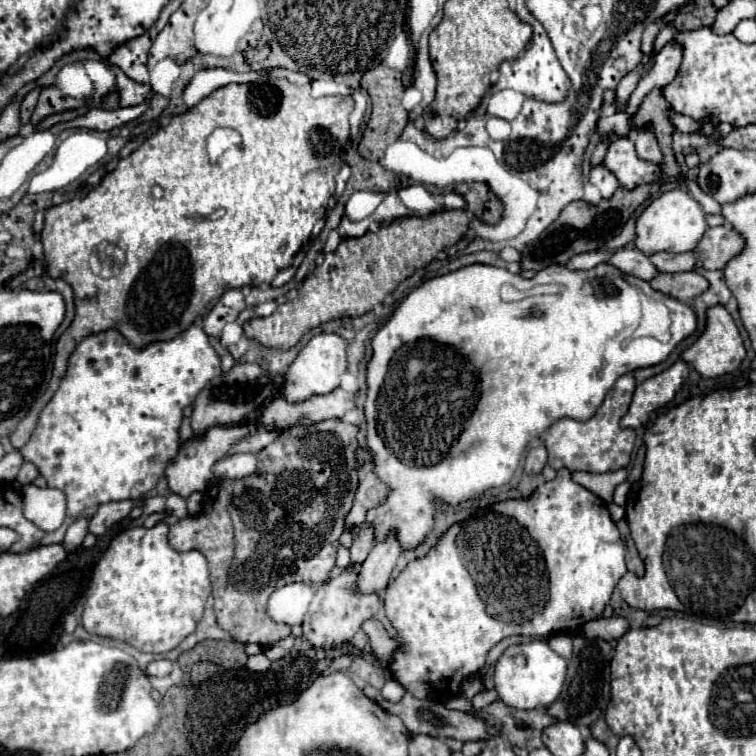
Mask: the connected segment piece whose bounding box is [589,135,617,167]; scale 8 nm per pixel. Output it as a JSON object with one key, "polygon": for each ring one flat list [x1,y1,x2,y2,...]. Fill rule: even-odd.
{"polygon":[[609,135,609,139,607,141,601,141,597,147,595,147,595,151,593,151,593,155,591,155,591,167,597,167,599,163,603,163,603,159,605,159,605,151,607,151,607,145,613,141,613,139,617,139,615,135]]}

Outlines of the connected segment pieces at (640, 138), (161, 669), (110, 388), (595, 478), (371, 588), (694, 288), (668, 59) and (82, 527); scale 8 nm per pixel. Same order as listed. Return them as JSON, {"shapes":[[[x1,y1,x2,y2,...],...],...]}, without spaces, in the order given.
{"shapes":[[[651,129,637,131,635,147,637,147,639,159,647,159,649,163,659,163,661,165,661,149,659,149,657,139,655,139,655,135,653,135]],[[159,659,159,661,153,661,153,663,149,663,147,665,147,669,145,669,145,675,147,677,165,677,165,675,169,675,171,673,171,661,167,661,167,659]],[[195,323,171,341,155,341,143,349,133,349,115,329,89,335,69,357,65,377,53,399,39,413,37,427,31,439,21,447,21,453,25,461,31,461,47,479,47,487,65,493,69,519,81,517,81,513,93,505,143,499,179,449,183,407,193,403,197,393,217,375,221,375,221,359,211,347,207,333]],[[619,469,619,471,611,471,611,473,601,473,601,475,575,471,571,477,573,477,575,483,579,483,581,487,585,487,587,491,593,491,595,495,599,495,605,503,611,503,613,489,627,479,627,471]],[[395,537,385,539,383,543,377,543,367,559,359,565,359,583,355,583,355,589,361,595,369,593,381,593,391,577,391,571,397,563,397,557,401,555,401,547]],[[695,271,687,273,659,273,655,279,649,281,651,287,663,295,669,295,673,299,679,299,683,303,689,303,693,297,701,295,709,283]],[[671,39,655,57,653,67,641,77,637,89,631,93,629,97,629,105,627,105,627,113,633,115,635,109,639,107,639,103,643,101,643,97,653,89,653,87,665,87,667,83,671,83,681,67,683,61,683,45,675,39]],[[81,517,81,519,77,519,75,523,71,523,71,527,67,529,67,535,65,535,65,539,63,539,65,549,67,549,67,551,73,551,73,549,81,547,85,535,87,535,87,519]]]}

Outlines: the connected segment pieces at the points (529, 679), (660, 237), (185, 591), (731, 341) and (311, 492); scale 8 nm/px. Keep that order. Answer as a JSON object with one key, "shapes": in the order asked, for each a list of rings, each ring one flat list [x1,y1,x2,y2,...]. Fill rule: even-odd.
{"shapes":[[[531,641,509,647,495,665,495,689,499,699,515,709,549,707,559,697,567,675,567,661,557,655,547,641]],[[671,189,671,191,663,193,661,197,657,197,637,219,635,245,645,255,653,255,659,251,687,253,687,251,695,249,695,245,699,243,699,239,703,237,703,233,707,229,709,229,709,225,705,221,705,213,703,213,701,205,687,191]],[[159,521,155,527,131,527,119,533,97,561,83,609,83,627,91,635,125,641,143,653,167,653,197,629,205,601,211,595,207,559,199,551,179,553,167,543,169,525]],[[723,305,709,307,705,329,701,337,697,337,697,341,689,349,683,351,683,361,691,363,701,377,719,377,719,375,735,371,743,359,745,359,745,347,743,347,743,339,739,335,739,329,733,317]],[[329,419,329,421,321,421,321,423,315,423,315,425,301,425,301,427,291,427,287,431,283,431,271,445,267,445,265,449,259,451,259,469,261,469,261,475,259,477,243,477,243,479,235,479,231,481,233,485,233,493,231,493,231,499,229,499,229,505,227,505,227,511,233,519,233,531,235,531,235,555,233,555,233,561,231,561,231,567,227,571,227,589,223,591,223,595,219,595,219,599,215,599,215,617,217,617,217,625,227,631,231,635,233,641,237,643,255,643,259,647,271,647,273,643,285,639,291,635,291,627,287,625,279,625,275,621,271,621,267,615,265,615,265,597,275,591,277,587,281,585,287,585,287,583,293,583,293,581,305,581,305,583,325,583,327,579,331,579,331,569,335,567,335,553,337,553,337,541,343,533,343,521,345,521,345,515,349,513,351,505,353,505,353,499,355,499,355,489,359,485,359,475,357,475,357,467,355,467,355,457,357,457,357,427,355,425,349,425,349,423,343,423,341,419],[291,521,297,523,301,527,301,533,305,535,301,539,301,543,315,543,315,535,317,535,317,549,299,549,299,543,295,545,295,537,293,537,293,531,291,531],[265,549,267,549,267,555,273,559,271,563,271,569,265,573]]]}

